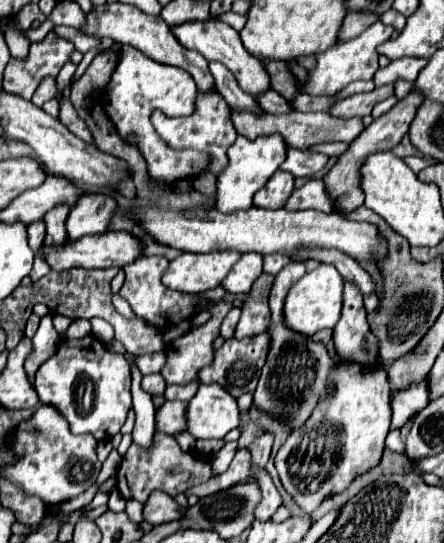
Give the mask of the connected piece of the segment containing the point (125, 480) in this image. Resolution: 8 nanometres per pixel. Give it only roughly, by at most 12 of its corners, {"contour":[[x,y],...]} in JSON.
{"contour":[[155,433],[115,475],[125,499],[175,497],[213,477],[211,459]]}

